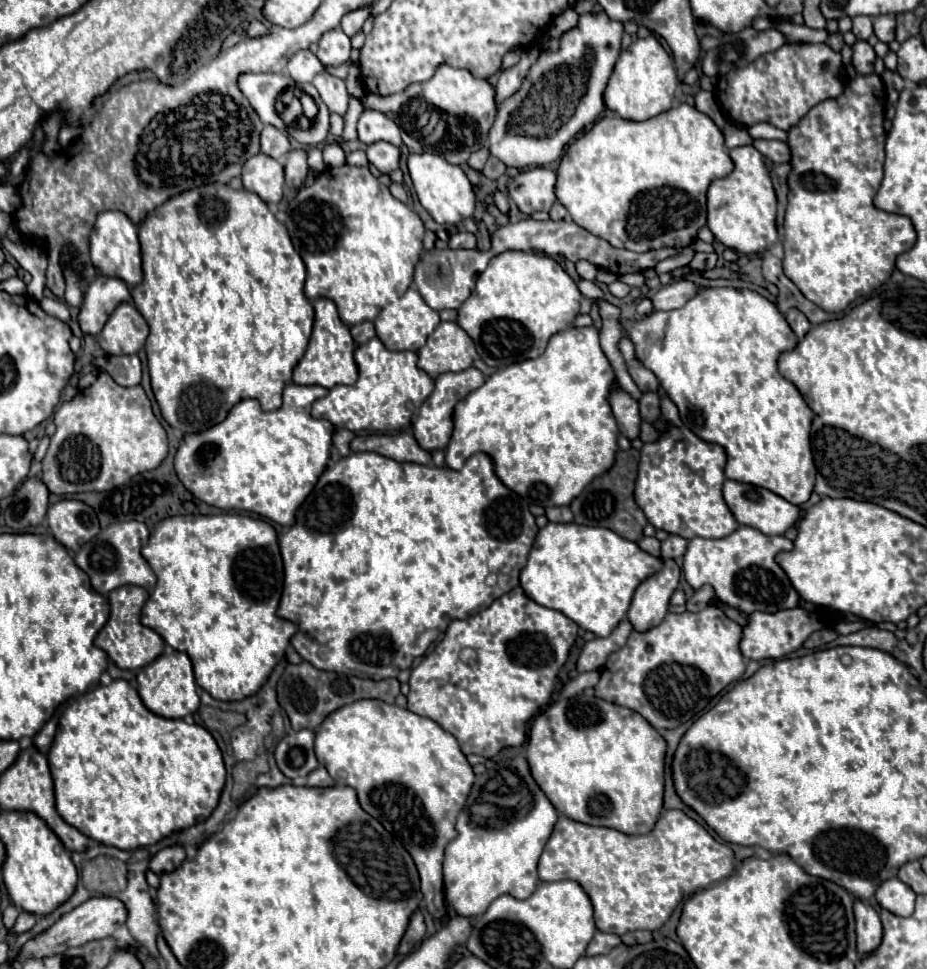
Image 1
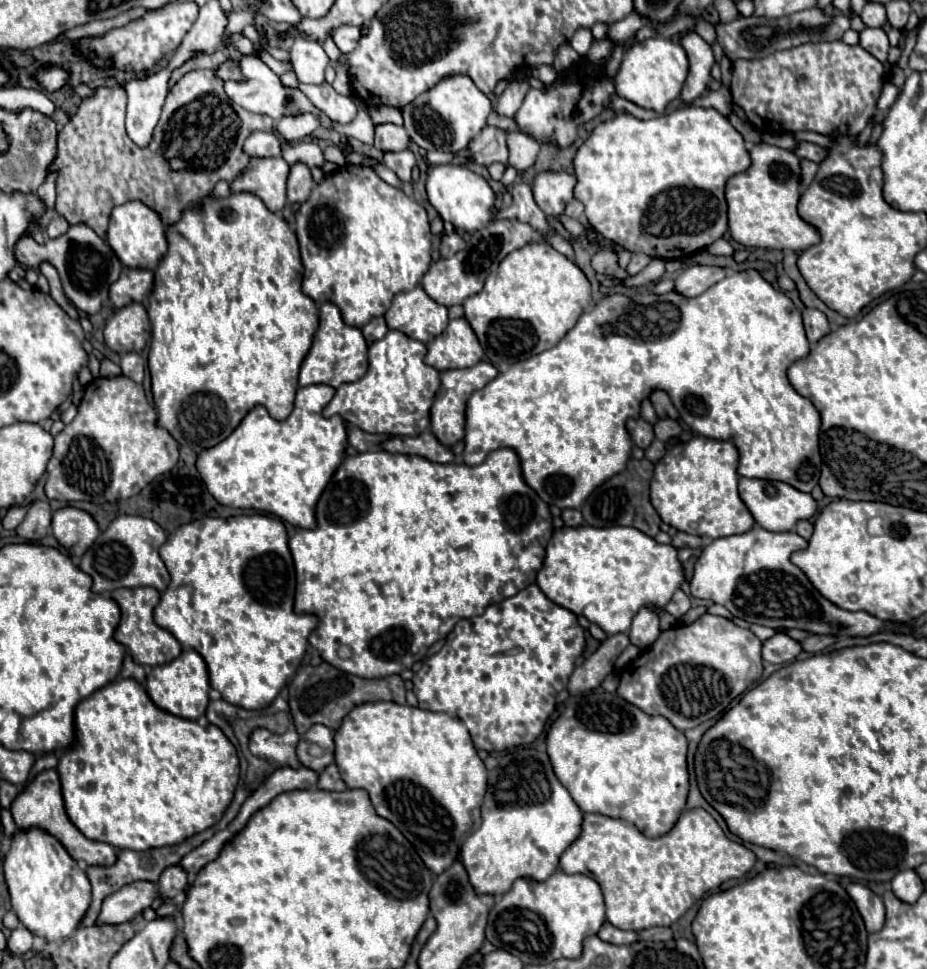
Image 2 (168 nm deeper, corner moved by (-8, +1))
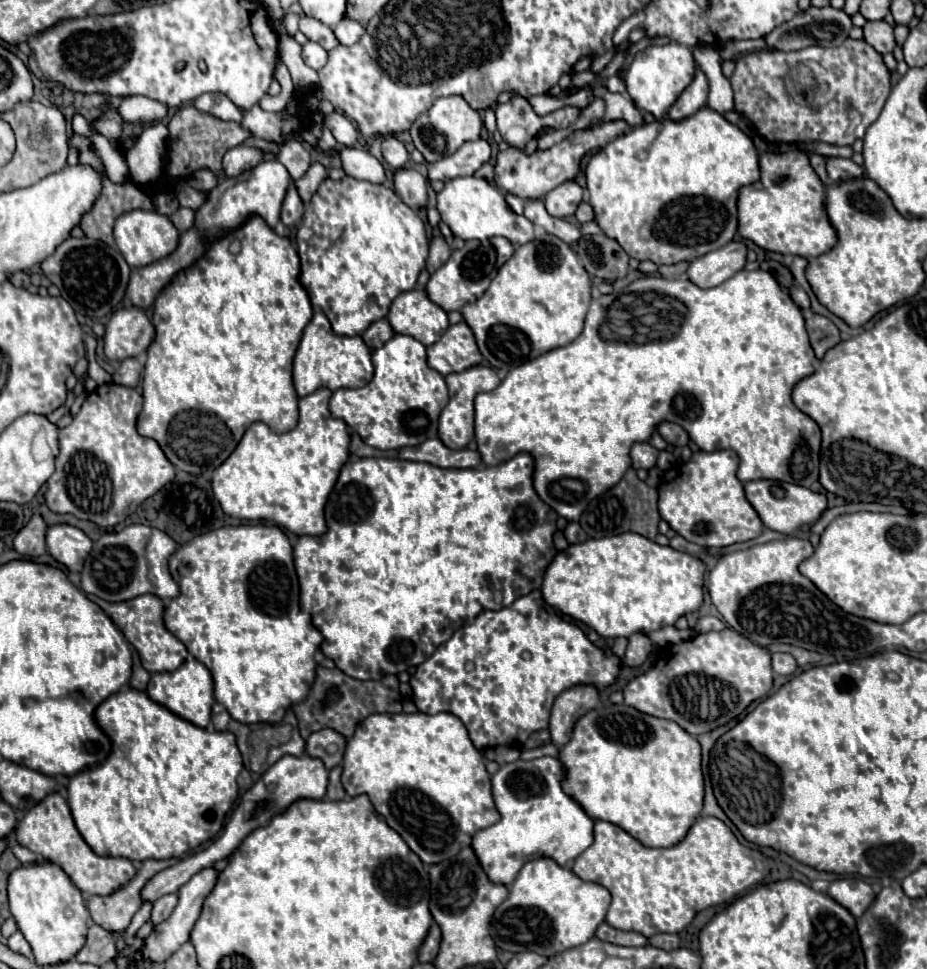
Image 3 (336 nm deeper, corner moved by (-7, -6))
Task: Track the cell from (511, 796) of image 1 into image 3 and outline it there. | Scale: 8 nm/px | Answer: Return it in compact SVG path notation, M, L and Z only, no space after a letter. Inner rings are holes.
M540 757L506 763L492 777L492 795L500 821L472 837L474 855L492 883L508 887L518 875L518 869L522 869L526 861L534 861L534 857L550 857L560 867L568 867L592 845L594 819L562 791L562 775L564 767L556 757Z

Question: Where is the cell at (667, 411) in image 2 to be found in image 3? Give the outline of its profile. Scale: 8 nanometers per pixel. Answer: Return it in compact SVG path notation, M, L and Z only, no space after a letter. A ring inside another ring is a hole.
M662 421L658 425L658 433L672 445L686 445L688 443L688 433L676 425L676 423L670 423L670 421Z

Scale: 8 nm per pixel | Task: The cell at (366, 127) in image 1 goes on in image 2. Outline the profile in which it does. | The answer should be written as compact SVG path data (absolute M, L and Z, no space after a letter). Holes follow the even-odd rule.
M383 124L375 128L375 148L399 152L399 150L405 150L407 146L409 146L409 136L403 126Z

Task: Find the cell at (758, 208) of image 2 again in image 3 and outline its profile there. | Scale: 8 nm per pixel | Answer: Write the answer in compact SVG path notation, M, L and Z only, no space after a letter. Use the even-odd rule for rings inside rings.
M786 151L760 155L760 181L744 185L738 193L738 235L752 241L760 249L798 257L818 257L834 247L836 231L824 211L824 185L812 171L806 153Z

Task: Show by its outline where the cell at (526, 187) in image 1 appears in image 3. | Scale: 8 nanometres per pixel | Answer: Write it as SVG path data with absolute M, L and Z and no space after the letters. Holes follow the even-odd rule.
M566 181L566 183L558 185L544 197L546 211L552 217L560 217L560 219L572 217L580 201L582 201L582 187L574 181Z

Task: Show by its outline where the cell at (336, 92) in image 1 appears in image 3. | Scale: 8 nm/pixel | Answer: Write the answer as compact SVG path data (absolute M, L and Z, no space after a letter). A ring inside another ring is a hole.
M332 111L332 113L324 115L324 125L332 131L332 135L336 137L338 143L342 143L346 147L354 147L356 145L360 133L358 133L354 121L350 121L344 113Z

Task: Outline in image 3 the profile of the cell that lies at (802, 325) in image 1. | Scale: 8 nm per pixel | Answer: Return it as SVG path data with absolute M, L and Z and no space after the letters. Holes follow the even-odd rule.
M810 313L806 317L806 329L808 329L808 335L810 335L810 345L816 353L818 359L822 359L822 355L840 343L840 331L836 329L836 325L822 317L822 315L814 315Z

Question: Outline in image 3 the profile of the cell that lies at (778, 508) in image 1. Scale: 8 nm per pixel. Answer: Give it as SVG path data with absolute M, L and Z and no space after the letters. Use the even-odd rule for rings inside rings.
M748 481L744 483L744 493L748 503L756 509L758 517L762 519L764 527L780 533L794 533L796 529L816 523L818 517L826 511L826 497L822 493L814 493L806 487L792 485L792 483L780 483L780 481Z

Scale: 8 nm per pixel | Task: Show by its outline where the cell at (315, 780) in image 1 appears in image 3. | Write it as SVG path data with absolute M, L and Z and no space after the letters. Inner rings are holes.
M334 767L330 771L330 781L328 781L328 791L326 791L326 797L330 801L336 801L336 799L344 799L346 797L346 791L344 791L344 787L340 783L340 773L342 773L340 767Z

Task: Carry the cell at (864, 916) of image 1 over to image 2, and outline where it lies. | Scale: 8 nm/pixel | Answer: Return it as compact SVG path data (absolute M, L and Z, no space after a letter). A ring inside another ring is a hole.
M851 882L847 884L847 894L851 894L851 900L855 902L857 910L861 912L865 926L869 932L877 932L881 930L883 922L885 922L885 906L881 896L877 896L873 890L869 890L867 886L859 884L859 882Z

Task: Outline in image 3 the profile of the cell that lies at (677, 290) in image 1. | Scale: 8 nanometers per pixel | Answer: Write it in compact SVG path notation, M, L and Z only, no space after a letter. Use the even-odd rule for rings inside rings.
M730 241L726 247L706 253L704 257L690 263L686 275L700 287L710 289L718 287L722 281L738 273L746 263L746 245L742 241Z

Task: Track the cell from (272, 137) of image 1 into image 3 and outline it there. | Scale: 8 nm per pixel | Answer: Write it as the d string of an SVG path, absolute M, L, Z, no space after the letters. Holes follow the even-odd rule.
M238 145L238 147L230 149L230 153L226 153L226 157L224 157L226 177L238 177L240 173L256 167L262 161L264 161L264 151L262 149Z

